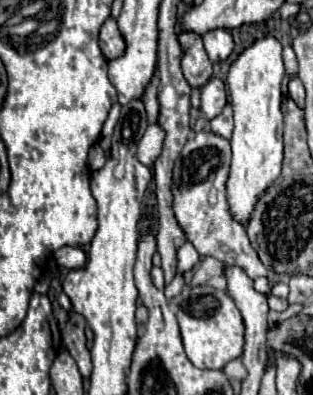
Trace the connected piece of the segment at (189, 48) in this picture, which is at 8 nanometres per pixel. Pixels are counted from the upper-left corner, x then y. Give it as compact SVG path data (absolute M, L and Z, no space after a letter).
M192 31L178 33L182 47L182 73L192 87L202 87L212 77L212 63L204 51L202 37Z

